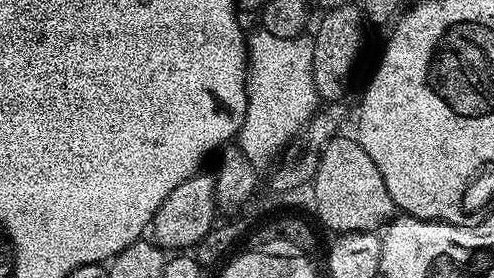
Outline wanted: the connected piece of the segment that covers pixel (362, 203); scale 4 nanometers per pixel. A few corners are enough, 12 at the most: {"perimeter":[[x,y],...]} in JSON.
{"perimeter":[[337,135],[311,183],[333,233],[376,232],[392,196],[358,140]]}

